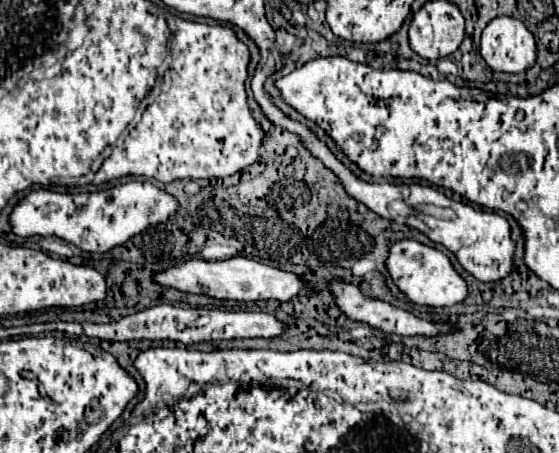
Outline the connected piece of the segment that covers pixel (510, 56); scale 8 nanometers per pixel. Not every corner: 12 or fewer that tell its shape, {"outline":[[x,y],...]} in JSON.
{"outline":[[521,20],[483,30],[481,56],[495,72],[535,66],[537,44]]}

